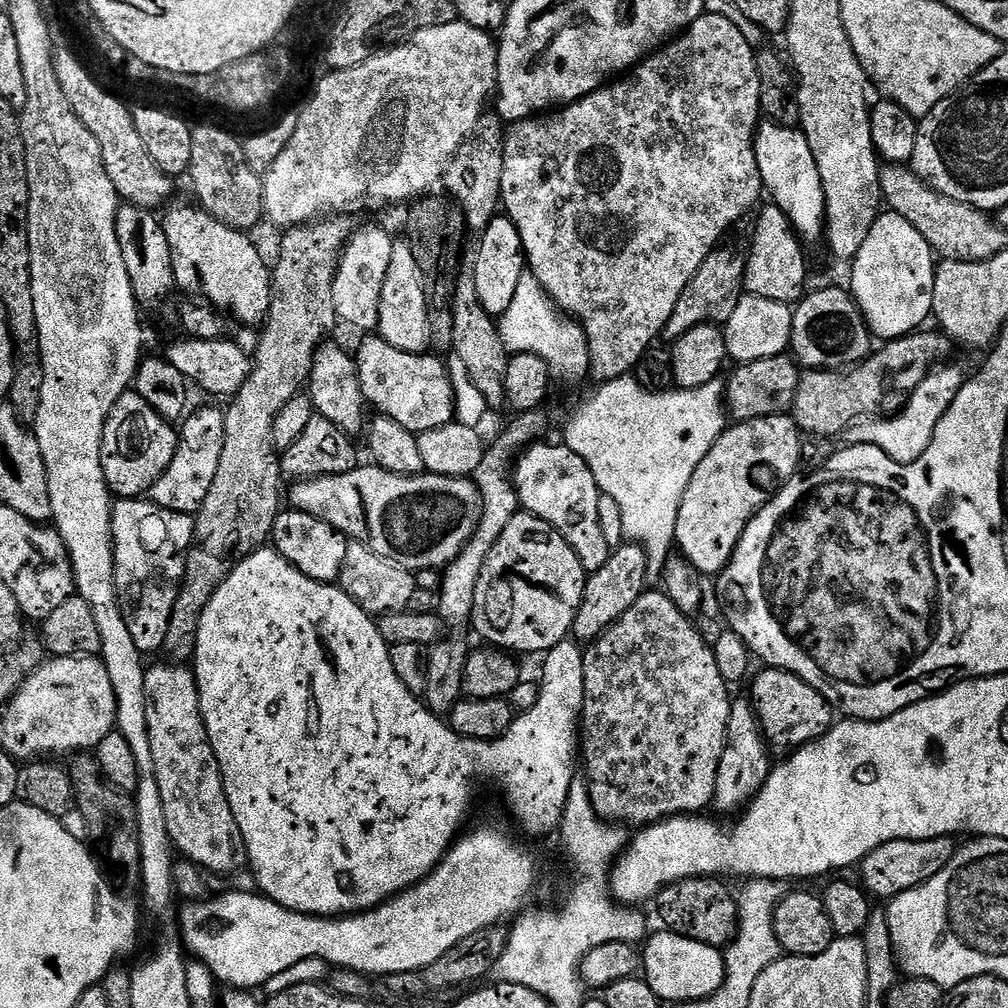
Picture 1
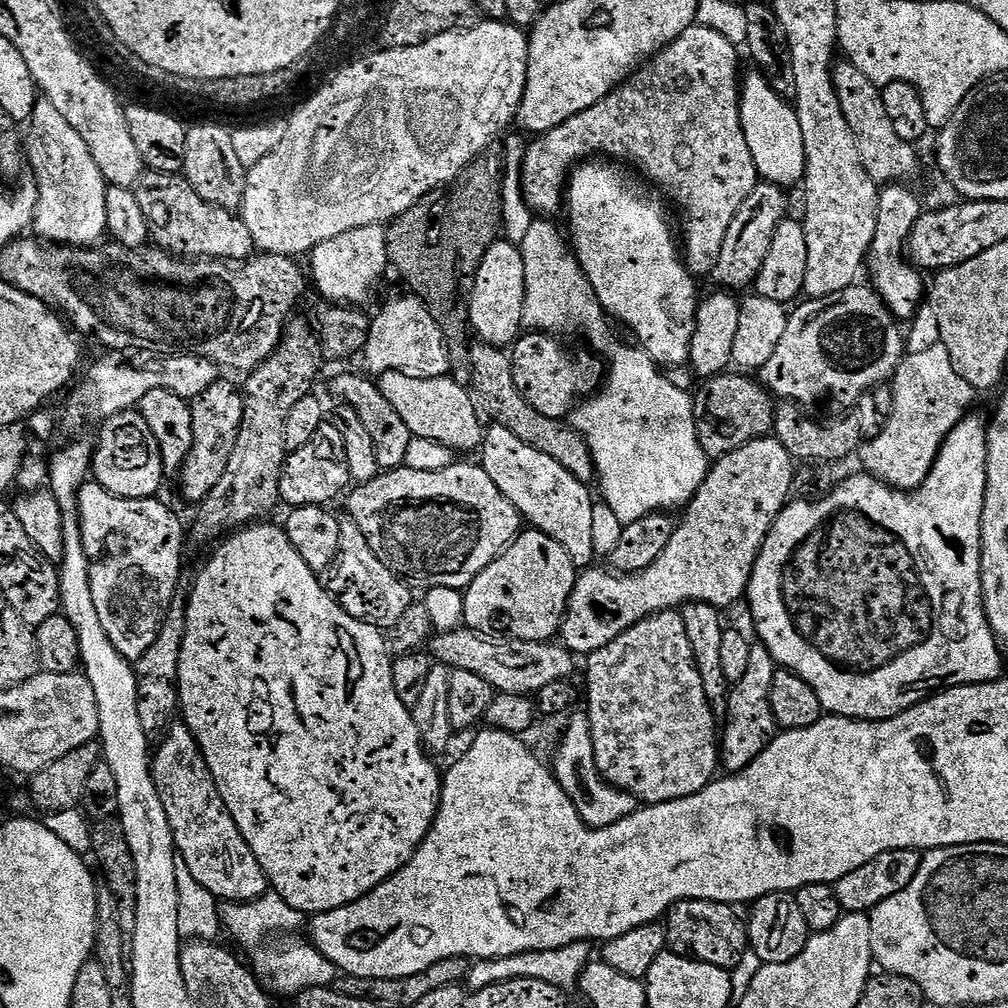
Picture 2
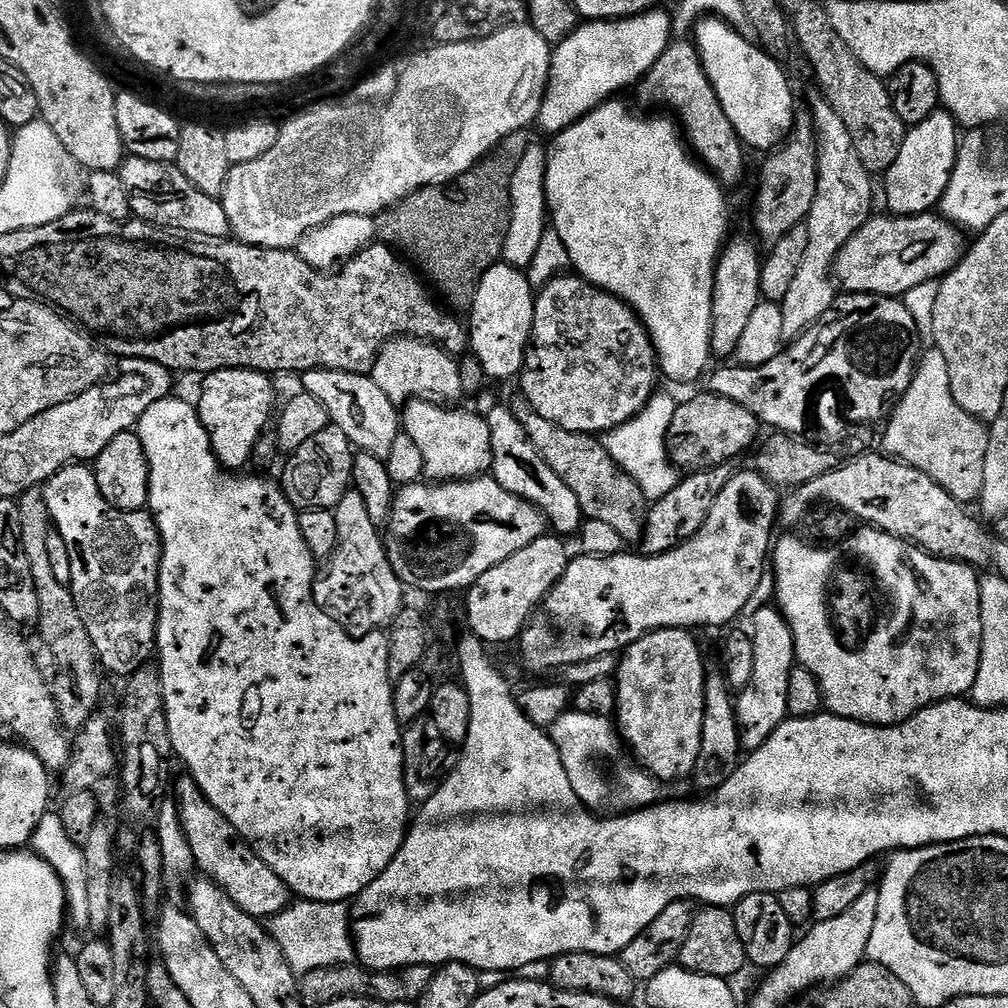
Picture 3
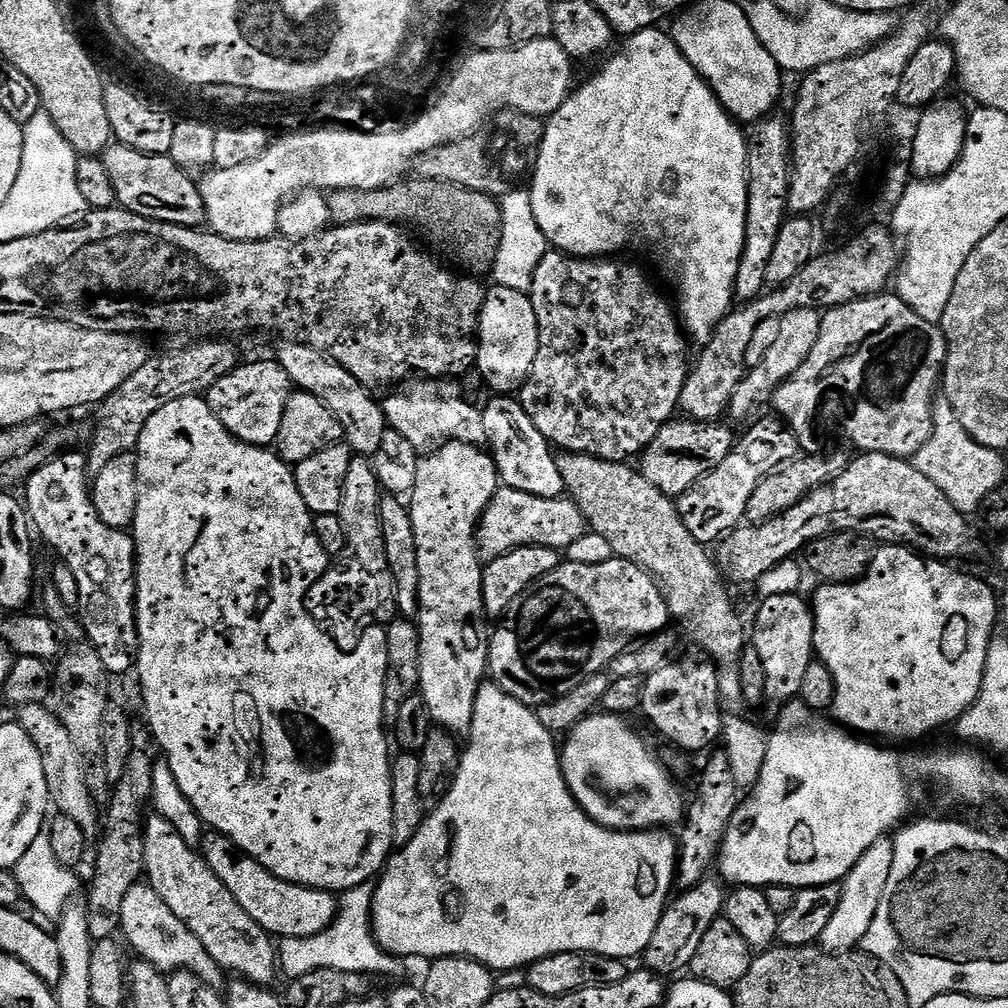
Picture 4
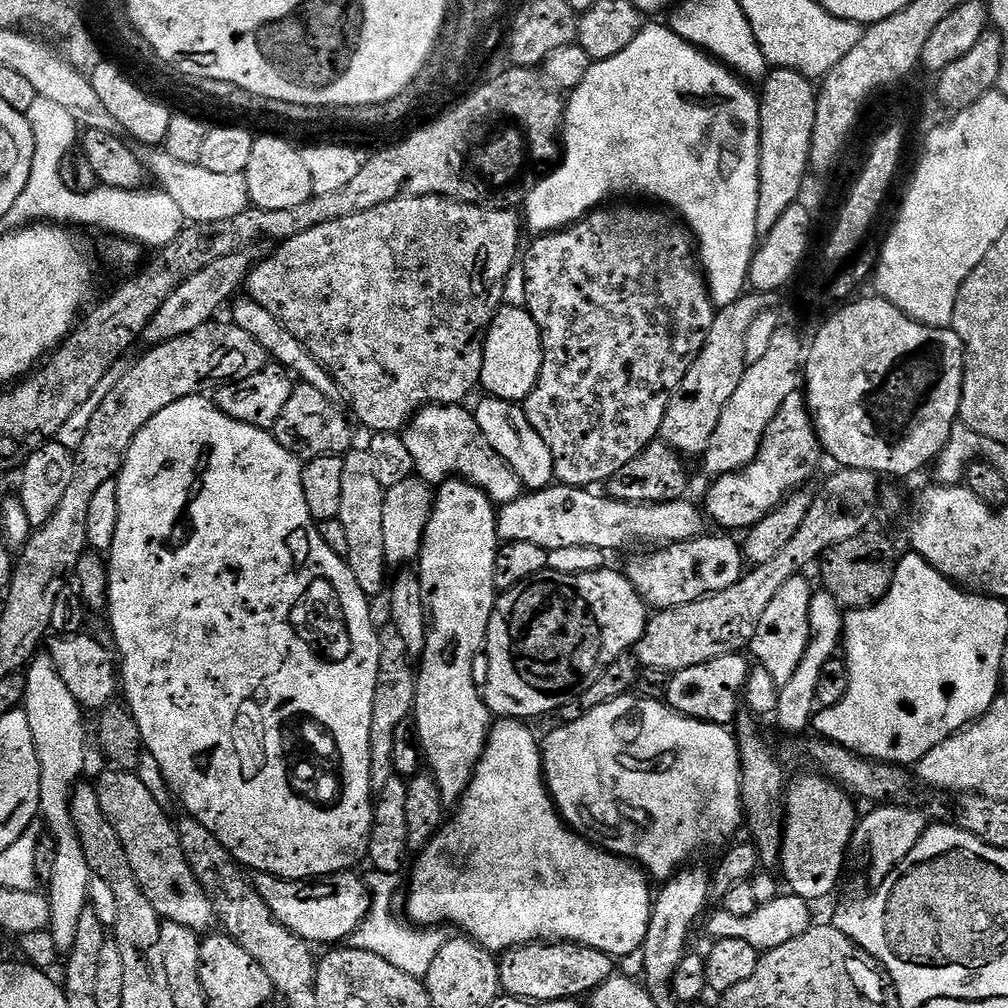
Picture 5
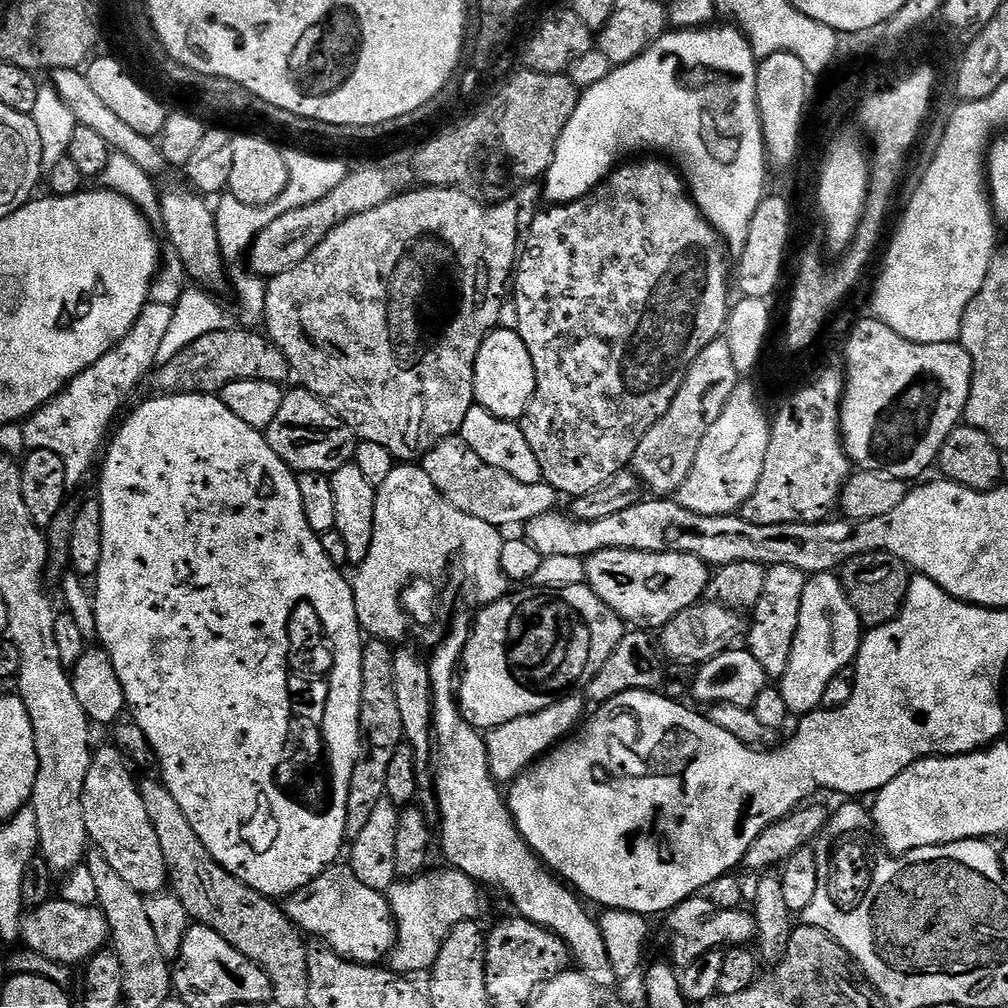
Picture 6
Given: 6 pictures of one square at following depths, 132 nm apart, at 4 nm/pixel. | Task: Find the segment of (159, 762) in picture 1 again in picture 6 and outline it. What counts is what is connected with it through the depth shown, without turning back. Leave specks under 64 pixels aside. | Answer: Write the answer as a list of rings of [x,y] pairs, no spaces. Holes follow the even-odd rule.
[[[340,866],[325,870],[315,880],[308,881],[303,888],[293,892],[286,900],[286,911],[289,920],[297,928],[310,935],[321,936],[323,943],[337,956],[345,957],[358,964],[375,965],[391,953],[396,942],[396,921],[392,914],[392,905],[388,903],[385,893],[376,892],[362,883],[351,870],[340,869]]]

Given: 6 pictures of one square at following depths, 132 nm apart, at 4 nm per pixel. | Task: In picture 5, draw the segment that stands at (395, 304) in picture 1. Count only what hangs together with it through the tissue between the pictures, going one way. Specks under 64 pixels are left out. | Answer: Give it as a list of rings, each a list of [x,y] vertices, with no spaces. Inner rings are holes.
[[[429,404],[409,420],[408,427],[404,429],[402,435],[406,442],[406,450],[410,450],[410,458],[414,458],[415,475],[425,480],[430,486],[439,486],[445,480],[459,477],[461,480],[467,480],[468,483],[479,486],[497,506],[514,502],[522,494],[518,474],[514,474],[514,470],[510,470],[510,466],[496,453],[494,446],[486,442],[475,415],[469,409],[467,412],[466,409],[467,407],[459,404]]]

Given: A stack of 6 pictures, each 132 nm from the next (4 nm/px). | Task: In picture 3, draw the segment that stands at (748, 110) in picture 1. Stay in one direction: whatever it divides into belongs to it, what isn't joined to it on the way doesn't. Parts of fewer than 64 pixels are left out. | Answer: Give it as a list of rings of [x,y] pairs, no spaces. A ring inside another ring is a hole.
[[[680,38],[669,43],[662,58],[658,58],[658,62],[640,81],[638,91],[642,99],[652,104],[669,104],[676,111],[675,119],[689,149],[721,184],[731,186],[743,178],[745,145],[730,118],[726,118],[726,110],[722,110],[722,102],[718,102],[718,94],[691,39]]]

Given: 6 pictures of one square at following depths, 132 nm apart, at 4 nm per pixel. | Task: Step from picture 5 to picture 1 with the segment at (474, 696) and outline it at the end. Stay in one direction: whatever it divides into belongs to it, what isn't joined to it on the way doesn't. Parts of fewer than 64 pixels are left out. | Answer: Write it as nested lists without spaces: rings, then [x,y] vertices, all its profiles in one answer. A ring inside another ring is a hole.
[[[378,334],[363,338],[360,349],[354,352],[356,369],[364,399],[377,408],[379,415],[389,416],[398,426],[406,426],[406,430],[417,434],[453,423],[456,402],[452,399],[452,383],[445,361],[439,355],[398,350]]]

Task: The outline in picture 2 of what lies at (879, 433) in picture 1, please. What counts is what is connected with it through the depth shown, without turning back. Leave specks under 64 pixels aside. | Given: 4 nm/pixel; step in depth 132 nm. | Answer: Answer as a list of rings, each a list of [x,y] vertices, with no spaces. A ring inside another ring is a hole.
[[[937,344],[919,354],[907,354],[896,372],[892,390],[892,415],[888,425],[878,434],[878,438],[868,441],[860,447],[858,459],[865,473],[875,476],[877,480],[897,490],[915,490],[920,487],[930,474],[941,448],[948,441],[949,434],[958,427],[960,421],[973,411],[972,403],[978,399],[975,388],[954,370],[954,362],[950,362],[950,353],[944,344]]]

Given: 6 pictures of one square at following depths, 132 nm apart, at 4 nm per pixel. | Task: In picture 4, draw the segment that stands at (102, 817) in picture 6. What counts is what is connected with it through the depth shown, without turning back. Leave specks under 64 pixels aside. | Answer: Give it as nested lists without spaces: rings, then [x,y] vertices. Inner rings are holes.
[[[157,814],[150,816],[143,825],[144,876],[148,887],[160,895],[162,902],[166,902],[186,926],[190,926],[190,934],[202,942],[206,954],[210,954],[225,973],[235,974],[252,984],[275,985],[278,948],[273,937],[234,902],[234,894],[222,886],[218,874],[210,870],[203,855],[188,846],[166,818]]]

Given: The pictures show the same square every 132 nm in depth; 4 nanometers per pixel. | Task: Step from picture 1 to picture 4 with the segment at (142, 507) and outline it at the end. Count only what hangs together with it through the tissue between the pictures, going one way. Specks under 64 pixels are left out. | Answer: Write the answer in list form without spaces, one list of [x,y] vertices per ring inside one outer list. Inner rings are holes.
[[[61,451],[59,454],[49,458],[44,465],[38,470],[34,470],[32,475],[28,477],[23,485],[22,495],[23,503],[26,505],[28,518],[33,529],[40,531],[40,536],[57,552],[59,559],[66,565],[70,566],[70,571],[74,574],[74,578],[78,578],[78,594],[80,595],[80,603],[78,605],[78,619],[84,625],[84,635],[88,643],[95,646],[98,650],[98,658],[102,658],[102,666],[105,672],[113,677],[120,676],[123,672],[131,673],[136,667],[136,653],[140,651],[140,643],[136,637],[136,544],[127,531],[119,528],[111,528],[106,526],[106,522],[102,522],[102,518],[98,518],[98,510],[94,510],[92,505],[92,494],[90,491],[89,481],[84,481],[86,477],[86,456],[83,451],[68,452]]]

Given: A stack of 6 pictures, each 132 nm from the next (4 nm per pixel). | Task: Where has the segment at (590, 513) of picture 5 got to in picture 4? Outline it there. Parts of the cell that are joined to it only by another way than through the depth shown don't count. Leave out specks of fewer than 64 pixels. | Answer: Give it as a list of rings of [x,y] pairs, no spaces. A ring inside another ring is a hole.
[[[501,486],[497,488],[490,506],[482,514],[480,525],[476,527],[476,546],[484,558],[500,556],[528,544],[566,550],[570,542],[578,542],[578,538],[582,538],[585,531],[584,515],[573,500],[564,496],[538,498],[522,490]]]

